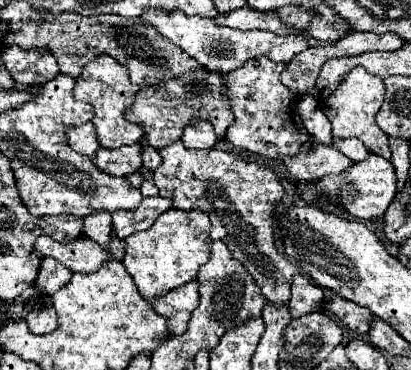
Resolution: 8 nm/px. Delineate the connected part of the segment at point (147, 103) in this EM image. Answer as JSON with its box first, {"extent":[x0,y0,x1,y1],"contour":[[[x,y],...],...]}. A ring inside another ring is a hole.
{"extent":[125,69,233,149],"contour":[[[199,69],[197,73],[185,73],[185,77],[177,77],[177,81],[165,81],[165,85],[143,87],[137,93],[135,103],[129,111],[125,111],[125,119],[137,123],[145,131],[145,139],[151,147],[161,149],[165,145],[181,139],[185,125],[193,119],[205,119],[215,127],[219,137],[225,135],[227,127],[233,123],[233,113],[229,109],[229,101],[223,99],[223,77],[221,73],[213,73],[207,69]]]}

